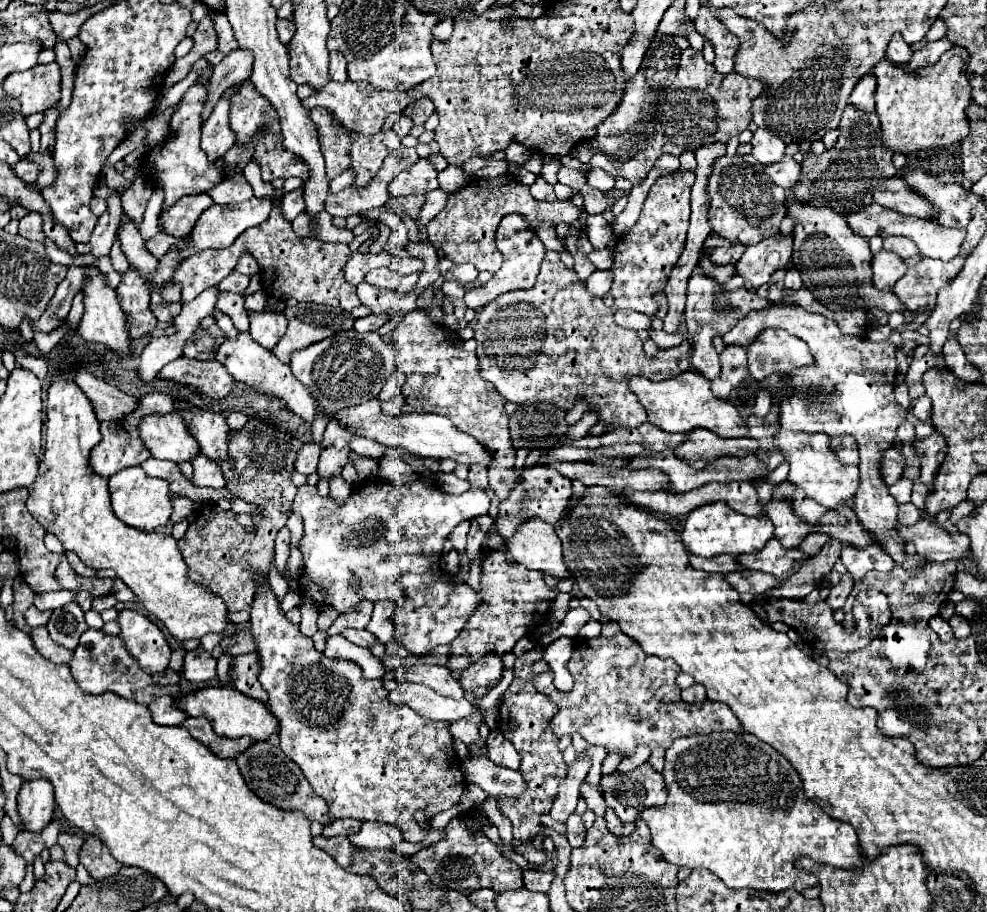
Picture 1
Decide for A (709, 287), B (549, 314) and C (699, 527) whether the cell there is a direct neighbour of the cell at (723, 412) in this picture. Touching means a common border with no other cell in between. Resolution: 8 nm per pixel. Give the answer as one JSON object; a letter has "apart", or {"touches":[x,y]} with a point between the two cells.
{"A":{"touches":[700,374]},"B":{"touches":[653,381]},"C":"apart"}

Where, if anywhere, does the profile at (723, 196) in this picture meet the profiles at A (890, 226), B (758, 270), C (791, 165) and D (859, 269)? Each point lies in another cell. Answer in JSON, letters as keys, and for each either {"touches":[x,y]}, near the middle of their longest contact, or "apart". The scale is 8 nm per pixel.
{"A":"apart","B":{"touches":[762,239]},"C":{"touches":[774,181]},"D":{"touches":[784,205]}}

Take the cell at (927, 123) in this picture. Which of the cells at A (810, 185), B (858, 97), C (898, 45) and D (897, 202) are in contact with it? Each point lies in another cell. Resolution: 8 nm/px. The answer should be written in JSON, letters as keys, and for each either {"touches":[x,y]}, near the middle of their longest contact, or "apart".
{"A":{"touches":[881,134]},"B":{"touches":[875,89]},"C":{"touches":[892,61]},"D":"apart"}

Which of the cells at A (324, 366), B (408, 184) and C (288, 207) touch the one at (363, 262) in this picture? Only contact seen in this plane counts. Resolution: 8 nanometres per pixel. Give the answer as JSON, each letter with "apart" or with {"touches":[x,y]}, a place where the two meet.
{"A":"apart","B":"apart","C":"apart"}

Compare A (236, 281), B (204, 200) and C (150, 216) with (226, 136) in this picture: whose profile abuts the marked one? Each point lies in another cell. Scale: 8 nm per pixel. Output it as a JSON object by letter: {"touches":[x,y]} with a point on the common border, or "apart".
{"A":"apart","B":"apart","C":"apart"}

